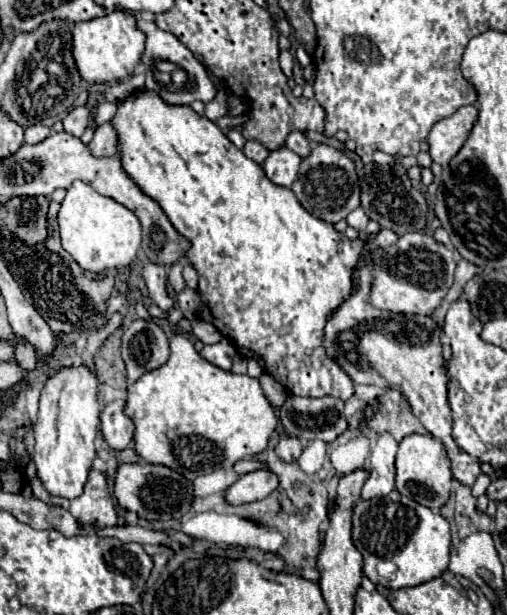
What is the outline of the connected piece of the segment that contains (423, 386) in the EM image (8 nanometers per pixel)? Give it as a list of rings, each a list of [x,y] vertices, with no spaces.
[[[358,284],[354,294],[330,316],[326,324],[324,348],[356,384],[396,388],[412,406],[422,426],[444,444],[452,462],[452,474],[462,484],[472,486],[480,476],[480,460],[466,454],[452,440],[452,416],[448,406],[448,372],[442,358],[442,328],[428,316],[392,314],[368,304],[370,284]]]

